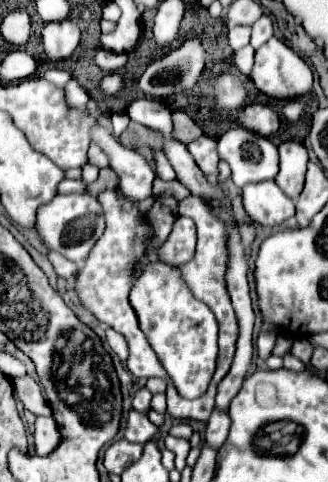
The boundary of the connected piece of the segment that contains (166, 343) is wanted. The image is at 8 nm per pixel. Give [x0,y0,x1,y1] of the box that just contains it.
[130,262,218,400]

